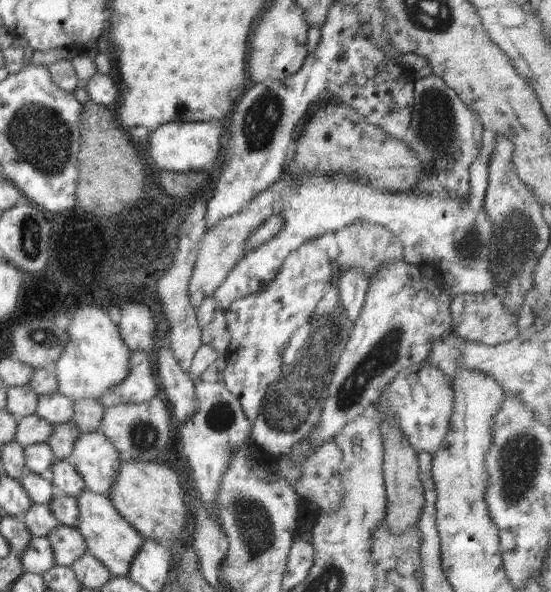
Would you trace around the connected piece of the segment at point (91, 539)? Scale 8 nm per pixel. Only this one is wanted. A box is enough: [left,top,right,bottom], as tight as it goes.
[75,488,143,576]

